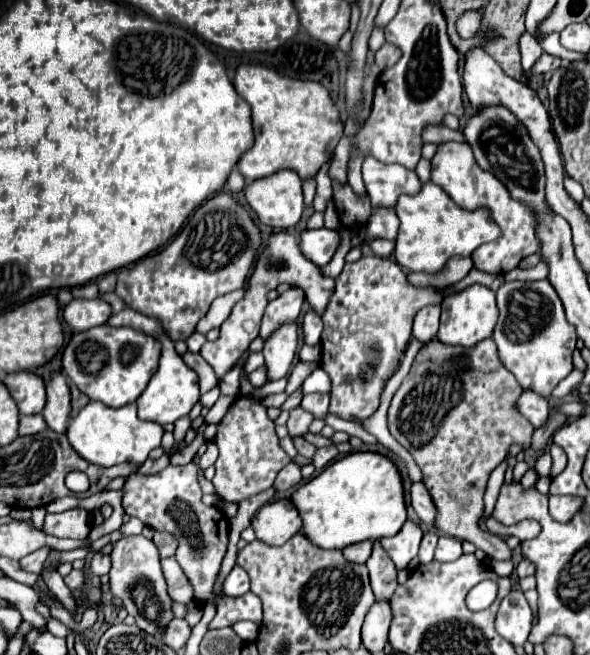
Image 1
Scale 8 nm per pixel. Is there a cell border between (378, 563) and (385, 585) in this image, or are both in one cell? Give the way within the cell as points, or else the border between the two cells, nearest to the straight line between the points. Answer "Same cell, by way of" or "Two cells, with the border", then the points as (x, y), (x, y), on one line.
Same cell, by way of (374, 576)

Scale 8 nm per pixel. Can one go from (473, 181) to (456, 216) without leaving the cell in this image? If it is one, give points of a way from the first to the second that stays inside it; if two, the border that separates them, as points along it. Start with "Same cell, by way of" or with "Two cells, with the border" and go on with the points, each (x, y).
Two cells, with the border (431, 180), (436, 185), (440, 185), (452, 198), (452, 201), (462, 207), (462, 209), (476, 210), (480, 207), (489, 208), (497, 224)

